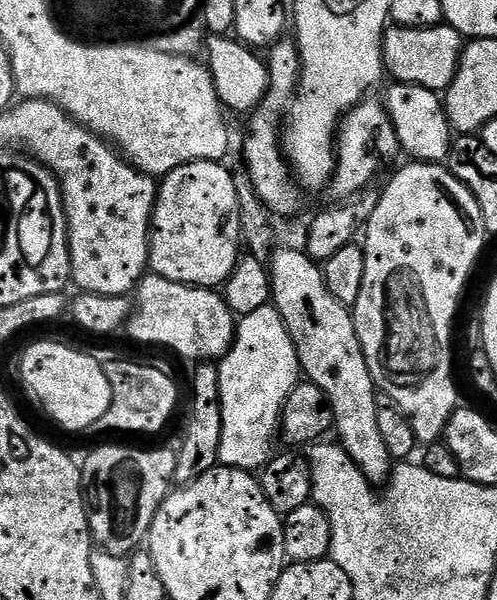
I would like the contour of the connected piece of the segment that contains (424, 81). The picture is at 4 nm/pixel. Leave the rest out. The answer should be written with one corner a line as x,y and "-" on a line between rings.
391,24
383,33
383,65
386,73
395,77
396,83
446,92
459,71
464,45
464,35
446,24
429,28
405,28

